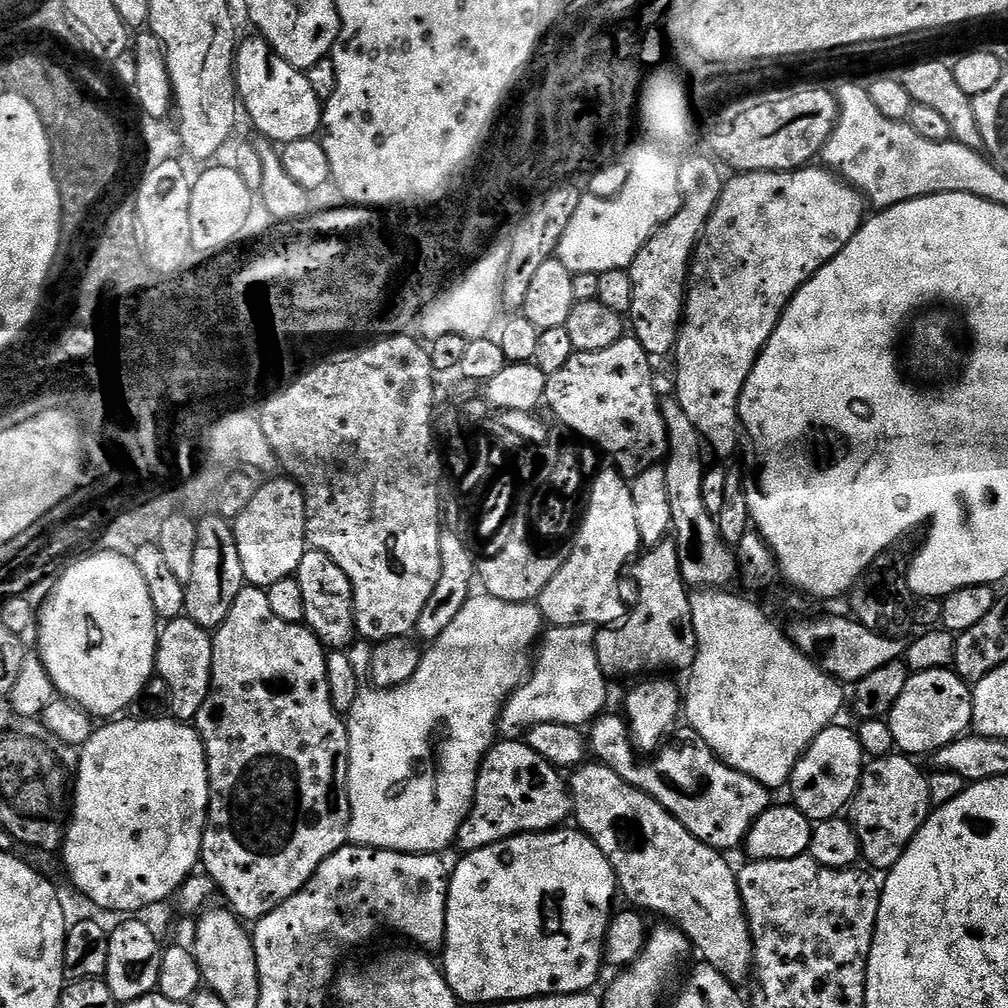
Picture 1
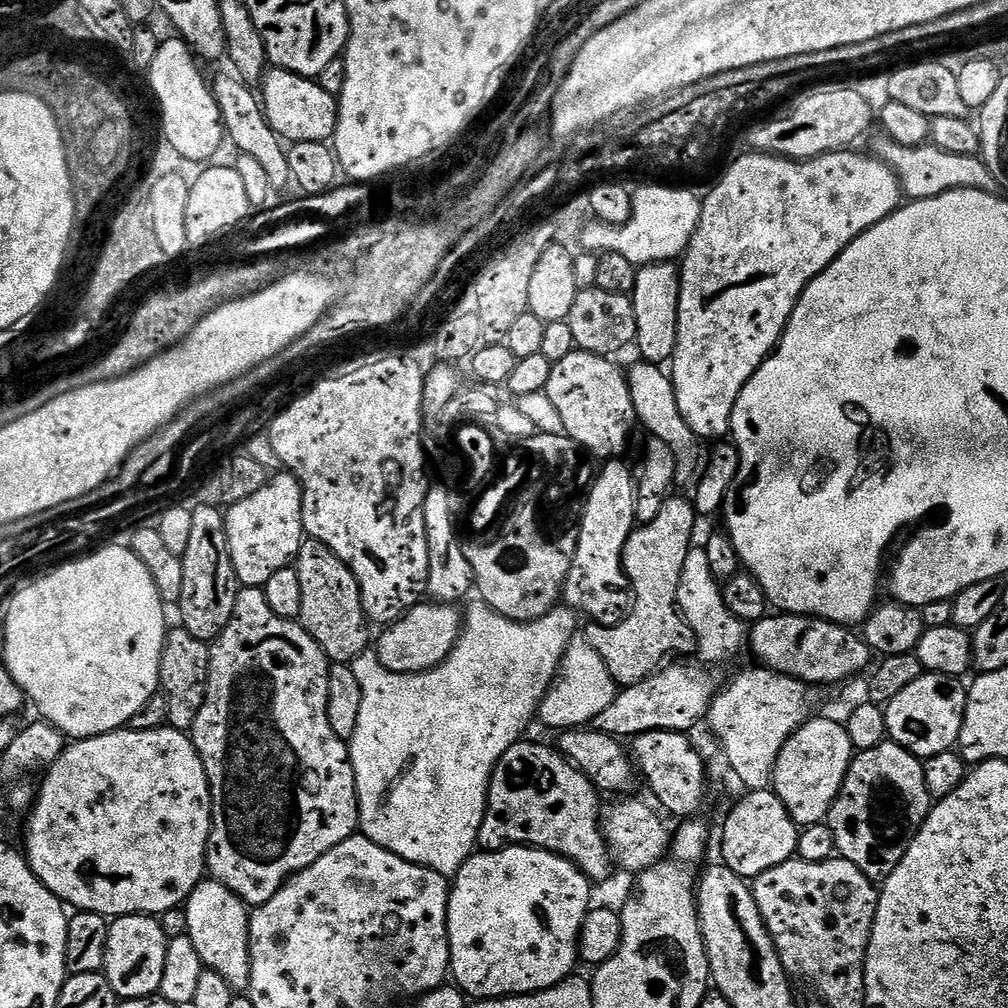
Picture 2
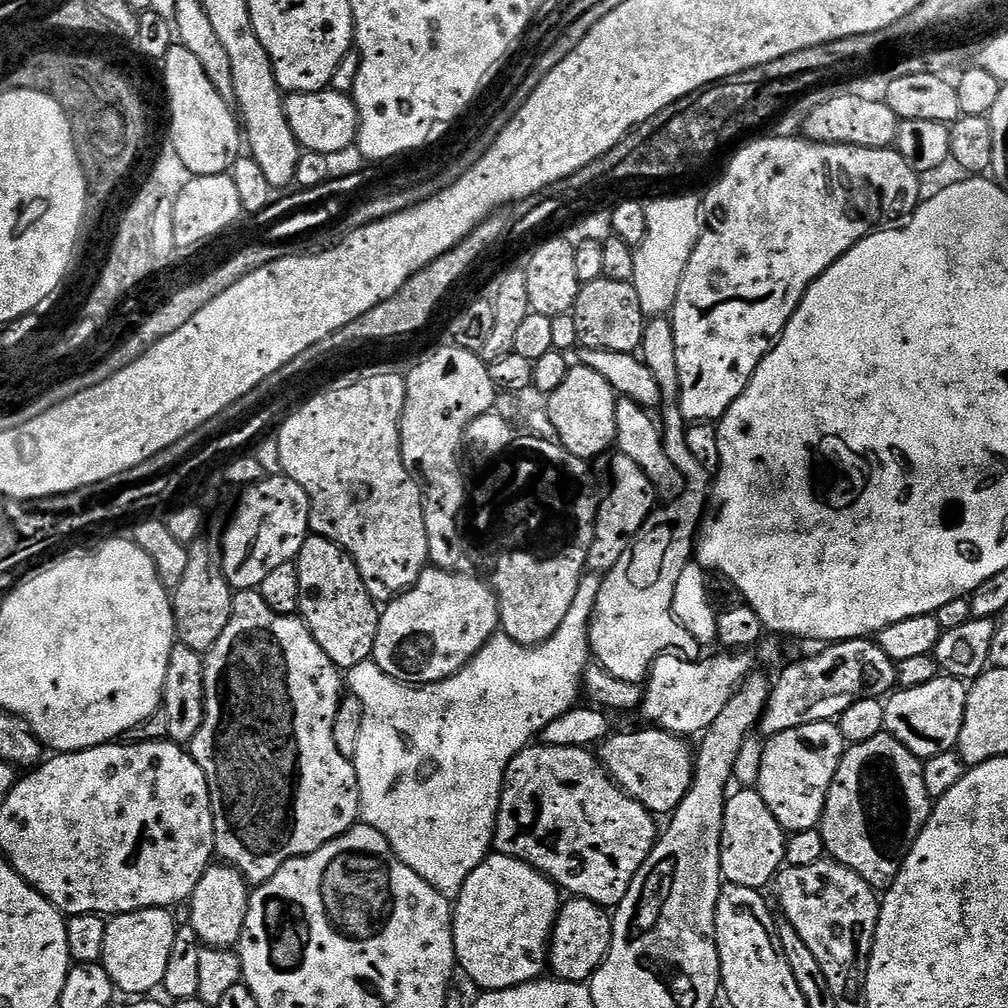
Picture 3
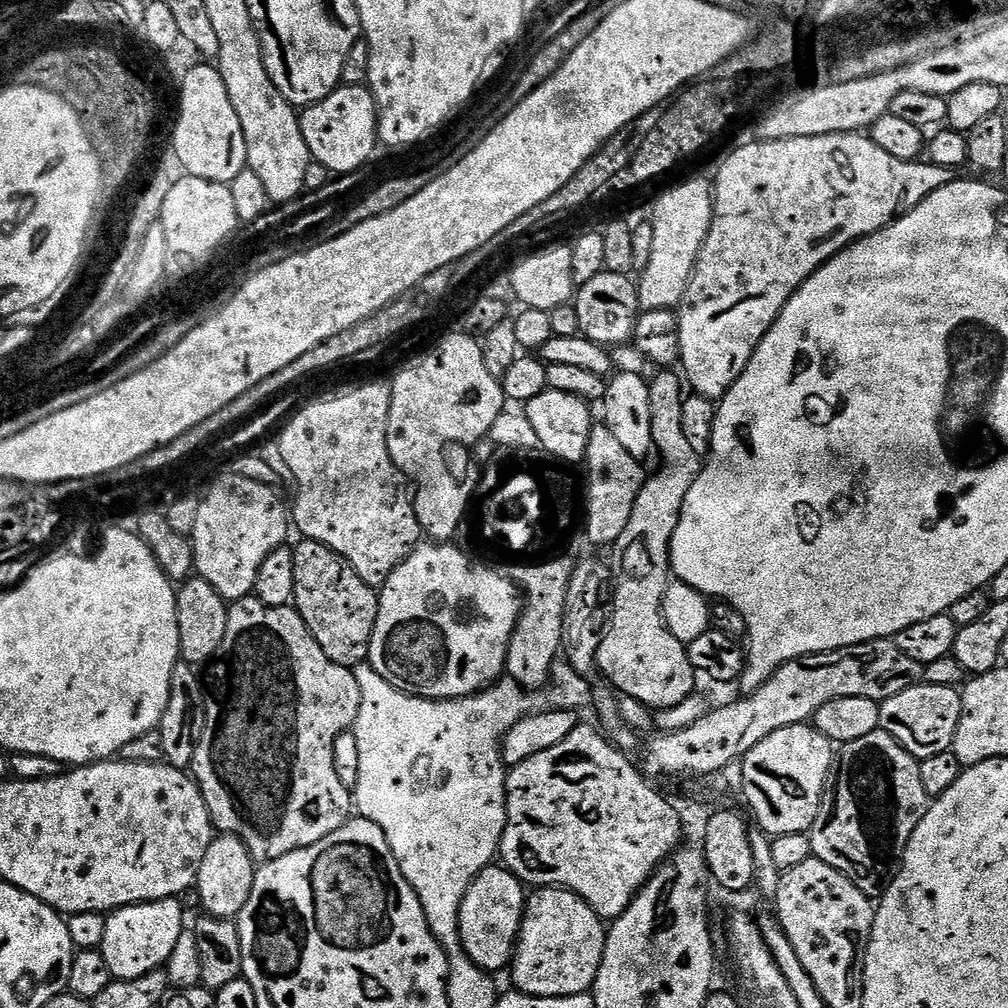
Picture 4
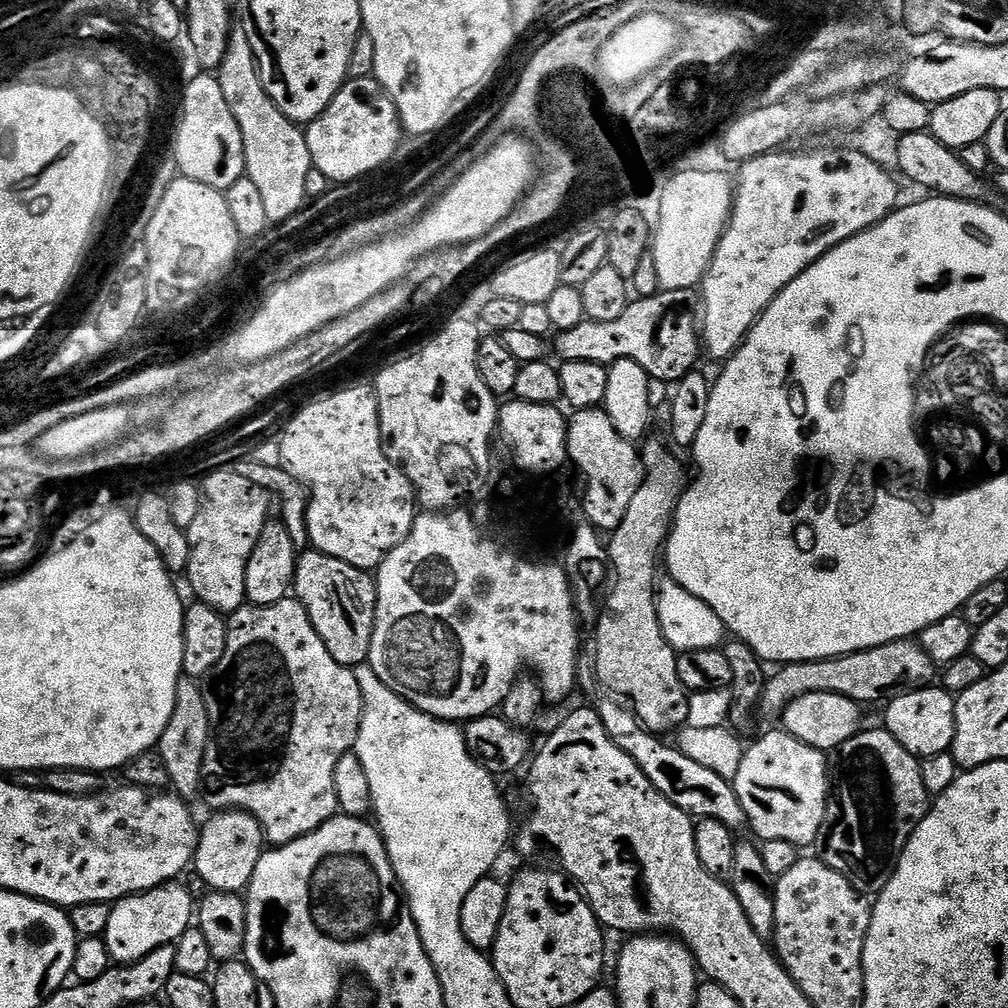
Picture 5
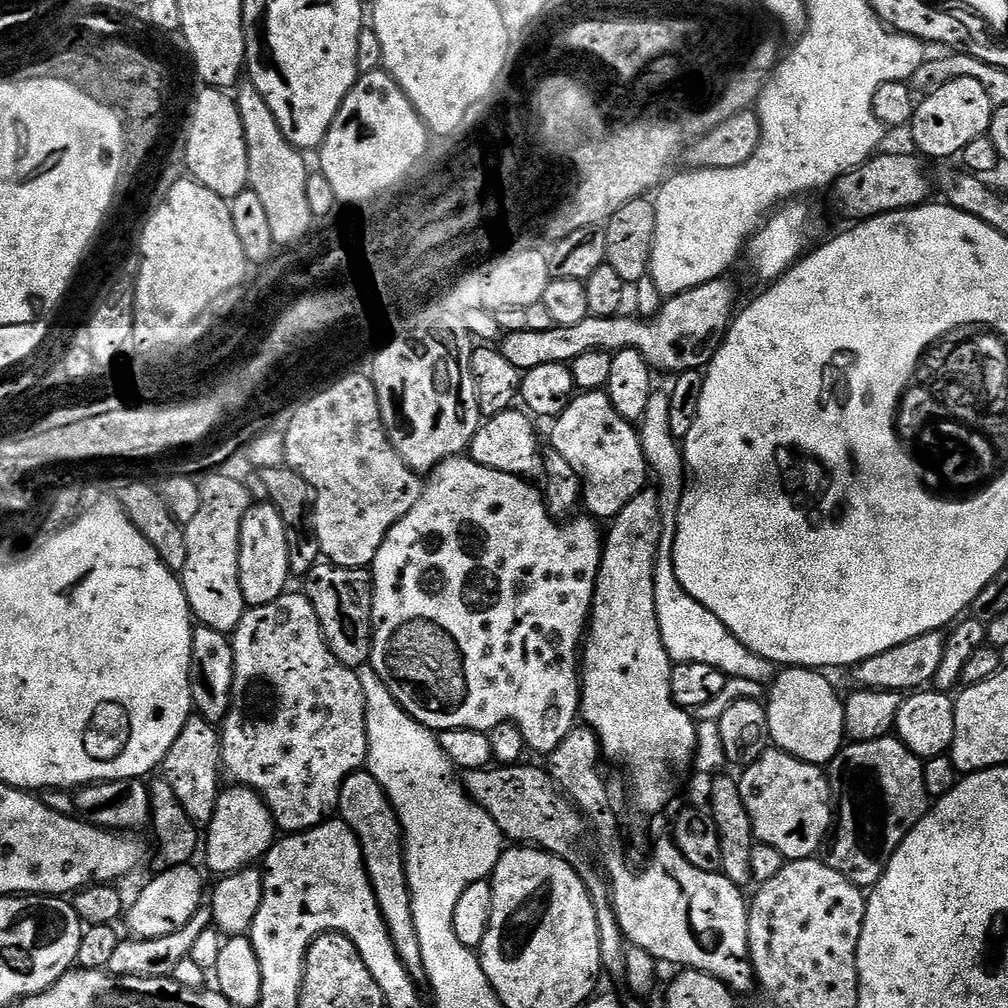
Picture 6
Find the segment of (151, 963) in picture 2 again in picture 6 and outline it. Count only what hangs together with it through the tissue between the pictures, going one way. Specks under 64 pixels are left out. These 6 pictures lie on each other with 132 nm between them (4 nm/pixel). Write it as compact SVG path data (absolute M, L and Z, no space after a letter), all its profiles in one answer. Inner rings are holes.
M183 864L177 868L165 868L155 873L157 876L141 890L136 901L129 903L126 908L126 921L133 937L138 940L146 938L162 938L166 934L174 934L194 914L206 900L206 884L200 877L200 872L192 864Z

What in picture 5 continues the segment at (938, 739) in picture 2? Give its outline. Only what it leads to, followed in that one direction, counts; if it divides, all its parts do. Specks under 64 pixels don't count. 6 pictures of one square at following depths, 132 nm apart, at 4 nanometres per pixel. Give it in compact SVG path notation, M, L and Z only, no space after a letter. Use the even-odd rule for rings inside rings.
M925 686L887 701L883 727L914 757L923 758L949 751L956 733L956 696L940 686Z

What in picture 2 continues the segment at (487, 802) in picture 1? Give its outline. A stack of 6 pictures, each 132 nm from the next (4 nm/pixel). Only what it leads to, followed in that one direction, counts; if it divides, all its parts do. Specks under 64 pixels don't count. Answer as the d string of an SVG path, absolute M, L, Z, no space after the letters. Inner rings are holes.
M521 742L498 762L488 787L488 805L479 847L486 852L523 846L544 848L574 862L593 882L604 880L614 861L604 843L602 800L591 782L555 747Z

